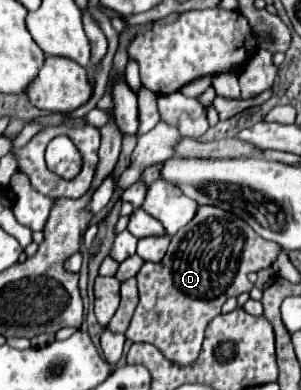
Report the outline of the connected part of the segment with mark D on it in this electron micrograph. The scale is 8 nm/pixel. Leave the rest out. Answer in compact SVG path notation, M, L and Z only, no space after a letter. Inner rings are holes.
M211 205L199 207L197 215L181 231L177 231L177 235L171 237L167 255L159 263L147 261L139 269L137 273L139 305L133 313L133 319L129 323L125 337L133 343L145 341L155 345L169 361L175 361L179 365L193 363L201 351L203 331L211 323L211 319L215 319L221 313L223 303L229 297L237 297L249 291L253 285L249 283L247 275L271 267L279 253L281 253L281 247L277 243L261 239L243 219L237 219L237 215L221 211Z

